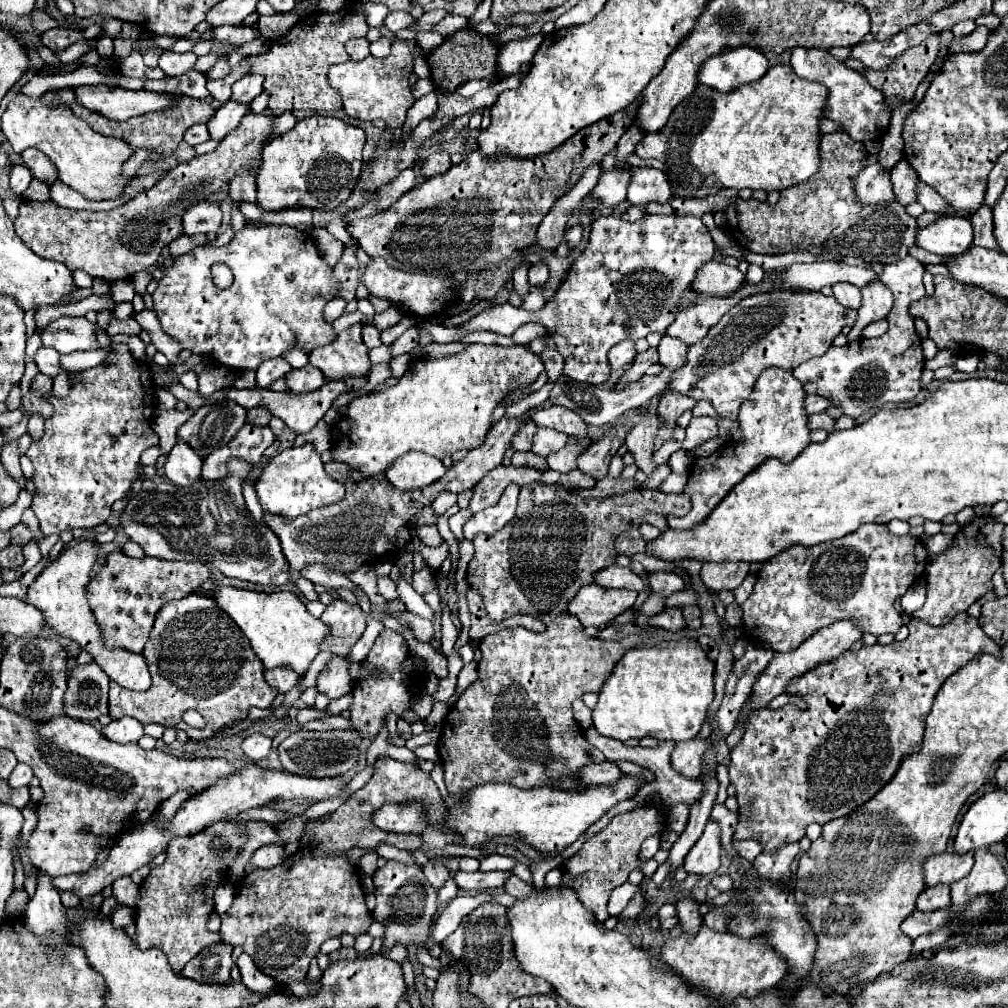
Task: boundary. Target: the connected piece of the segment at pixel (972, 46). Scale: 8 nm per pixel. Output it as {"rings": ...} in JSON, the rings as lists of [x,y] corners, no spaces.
{"rings":[[[977,27],[973,33],[969,33],[965,37],[955,37],[947,49],[949,49],[949,53],[975,53],[975,51],[981,51],[987,43],[989,33],[991,31],[987,27]]]}

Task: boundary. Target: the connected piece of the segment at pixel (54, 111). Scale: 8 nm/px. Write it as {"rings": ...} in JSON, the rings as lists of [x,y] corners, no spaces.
{"rings":[[[19,91],[9,101],[1,117],[1,131],[15,153],[23,153],[29,147],[45,153],[57,167],[59,181],[63,181],[89,201],[117,199],[131,183],[131,177],[125,177],[121,173],[123,163],[127,163],[133,155],[129,143],[95,133],[83,119],[73,115],[73,111],[65,103],[45,105],[43,95],[31,97]]]}

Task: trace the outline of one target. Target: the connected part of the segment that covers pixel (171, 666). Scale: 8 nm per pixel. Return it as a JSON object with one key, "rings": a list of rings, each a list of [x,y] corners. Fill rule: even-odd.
{"rings":[[[191,593],[189,597],[181,601],[171,601],[161,607],[157,613],[155,625],[151,629],[149,641],[143,651],[147,663],[149,663],[149,673],[151,673],[151,687],[147,691],[131,691],[115,681],[109,683],[109,715],[113,719],[119,719],[123,715],[129,715],[137,719],[139,723],[159,723],[159,725],[177,725],[181,727],[189,739],[201,741],[211,738],[219,731],[232,726],[235,721],[243,721],[247,717],[249,707],[259,707],[259,709],[269,709],[275,701],[275,687],[271,687],[263,679],[263,663],[261,659],[251,651],[249,639],[235,627],[235,621],[229,615],[223,615],[219,607],[215,607],[215,601],[205,595]],[[185,711],[197,711],[205,719],[203,729],[193,729],[183,723],[181,715]]]}

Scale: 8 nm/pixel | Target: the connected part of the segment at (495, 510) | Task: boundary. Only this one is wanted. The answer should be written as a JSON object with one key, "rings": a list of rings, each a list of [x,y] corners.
{"rings":[[[509,485],[499,503],[475,513],[463,527],[465,539],[473,539],[477,533],[493,533],[497,529],[501,529],[503,525],[507,525],[511,521],[511,517],[515,515],[515,507],[517,507],[517,497],[519,497],[519,487]]]}

